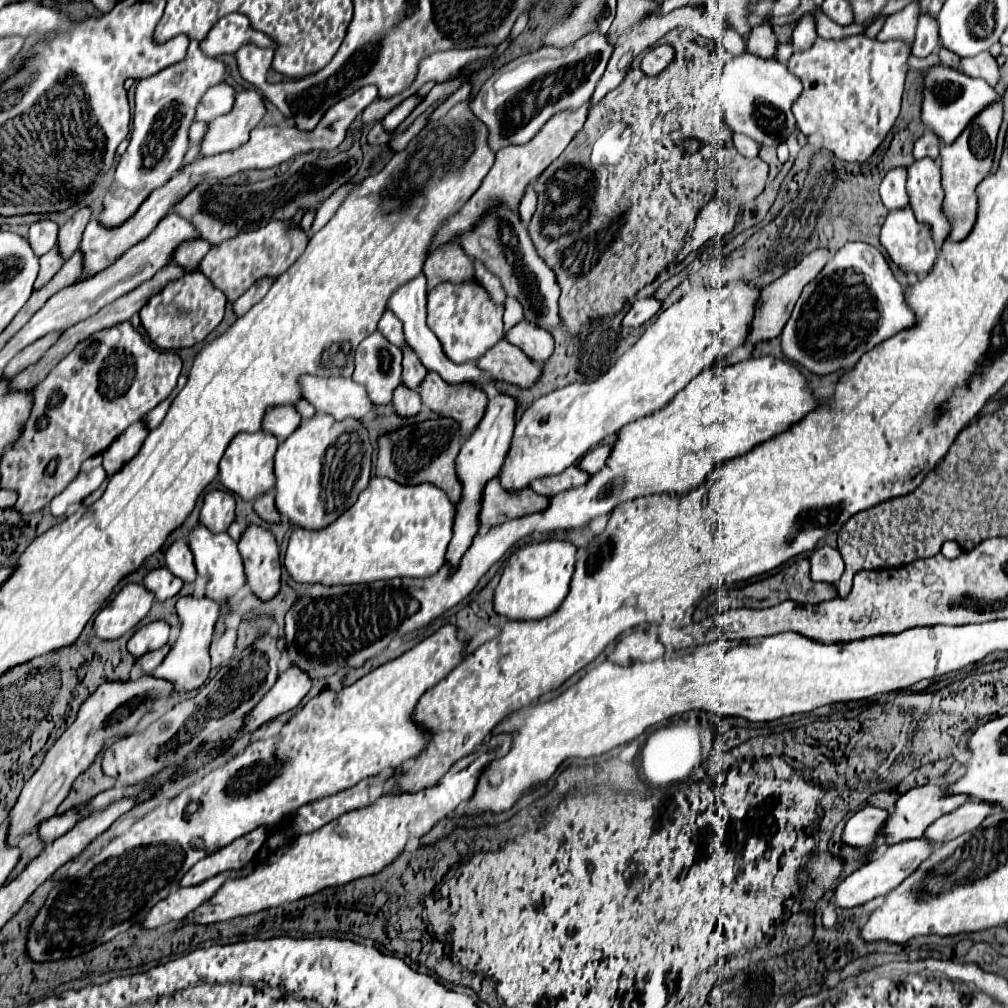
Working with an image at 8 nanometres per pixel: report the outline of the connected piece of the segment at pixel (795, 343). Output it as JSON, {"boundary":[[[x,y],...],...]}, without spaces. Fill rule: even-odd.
{"boundary":[[[849,242],[843,248],[839,248],[833,260],[827,262],[825,268],[817,274],[817,278],[803,288],[795,304],[795,310],[779,338],[785,358],[789,358],[795,364],[801,364],[813,374],[829,374],[839,368],[851,368],[865,352],[869,352],[881,340],[897,334],[899,330],[909,328],[913,322],[915,316],[905,304],[901,284],[895,280],[887,258],[867,242]]]}

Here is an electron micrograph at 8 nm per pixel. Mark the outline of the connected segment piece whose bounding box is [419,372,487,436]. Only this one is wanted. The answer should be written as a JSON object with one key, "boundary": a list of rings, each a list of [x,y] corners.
{"boundary":[[[427,372],[425,382],[421,382],[419,394],[423,400],[423,408],[457,420],[461,424],[463,436],[475,430],[487,406],[487,394],[483,392],[483,388],[471,382],[463,382],[461,386],[449,386],[449,382],[433,372]]]}

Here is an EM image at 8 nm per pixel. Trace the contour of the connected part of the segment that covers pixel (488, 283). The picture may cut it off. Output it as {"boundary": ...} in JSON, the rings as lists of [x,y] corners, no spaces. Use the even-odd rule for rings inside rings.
{"boundary":[[[479,260],[474,261],[474,269],[475,278],[489,290],[491,298],[493,298],[497,304],[505,304],[505,290],[503,290],[503,286],[501,286],[501,280],[499,280],[493,272],[485,270],[485,264]]]}

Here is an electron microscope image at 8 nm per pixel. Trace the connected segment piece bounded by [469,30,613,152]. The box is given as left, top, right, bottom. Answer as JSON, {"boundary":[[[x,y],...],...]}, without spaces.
{"boundary":[[[589,32],[569,46],[541,46],[499,68],[471,98],[471,112],[489,128],[489,148],[493,152],[529,142],[541,126],[561,110],[577,110],[589,102],[609,58],[613,44],[603,32]]]}

